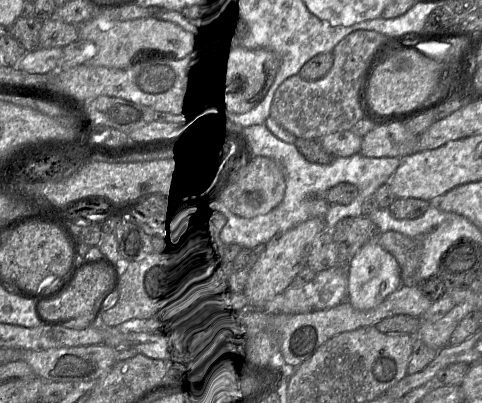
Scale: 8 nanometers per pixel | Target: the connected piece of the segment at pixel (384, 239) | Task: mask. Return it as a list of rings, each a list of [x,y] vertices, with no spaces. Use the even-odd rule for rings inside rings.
[[[398,232],[377,234],[378,245],[394,257],[402,285],[418,286],[418,270],[423,256],[425,235],[406,236]]]

